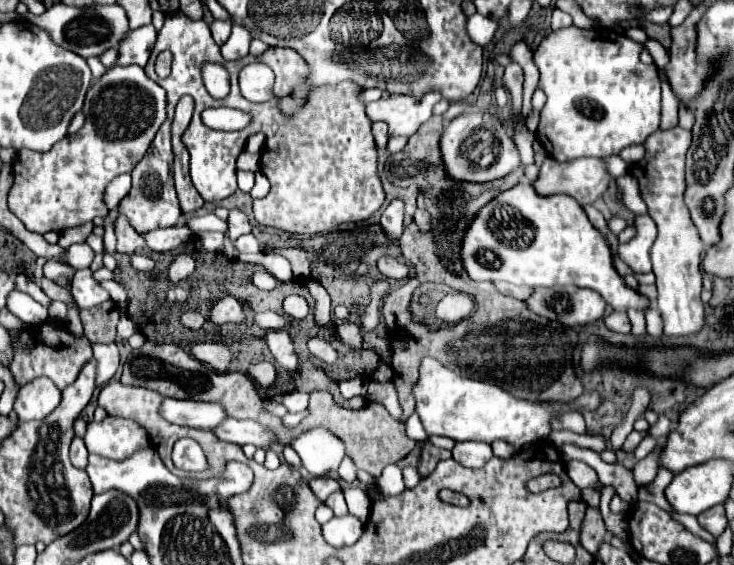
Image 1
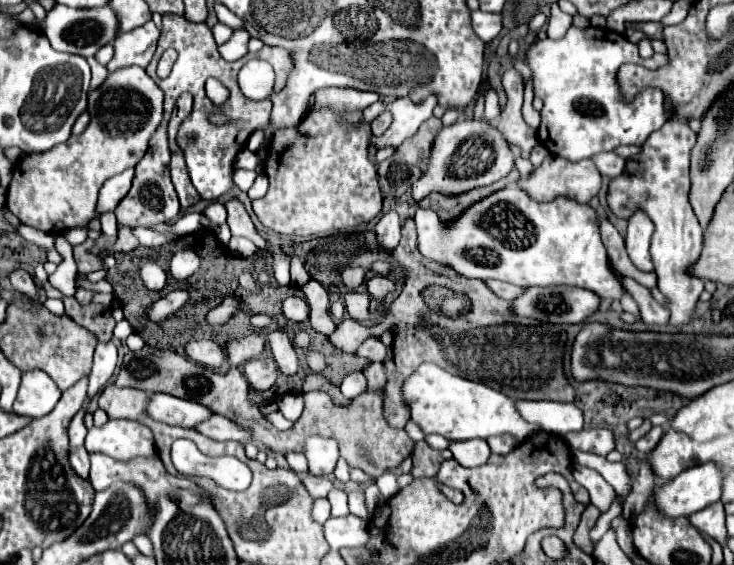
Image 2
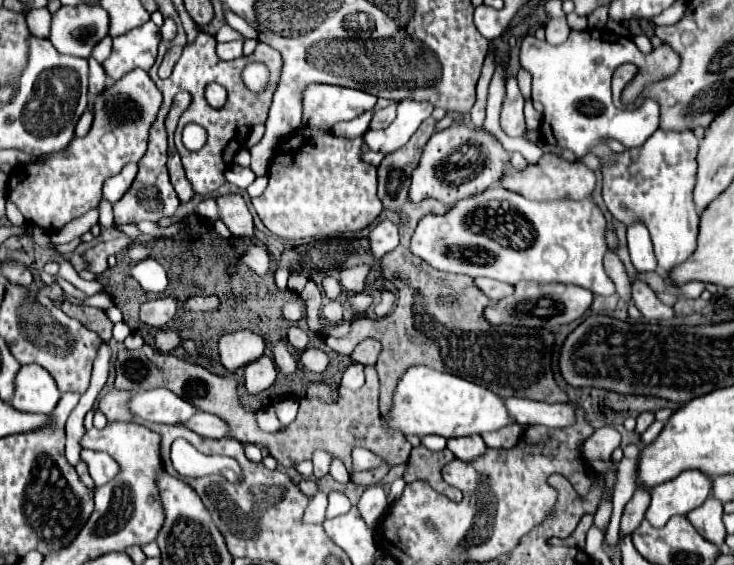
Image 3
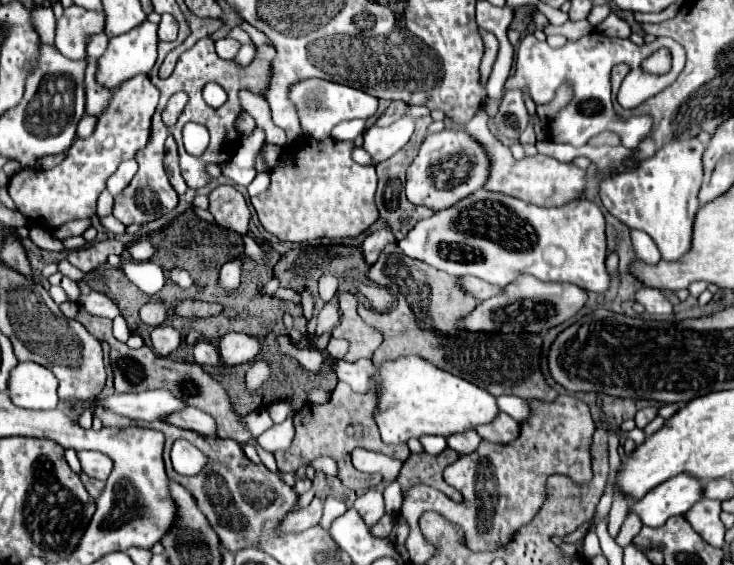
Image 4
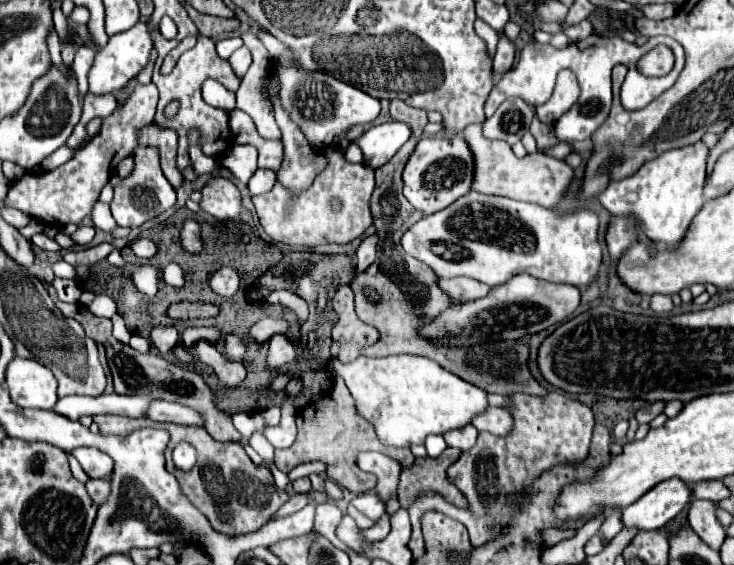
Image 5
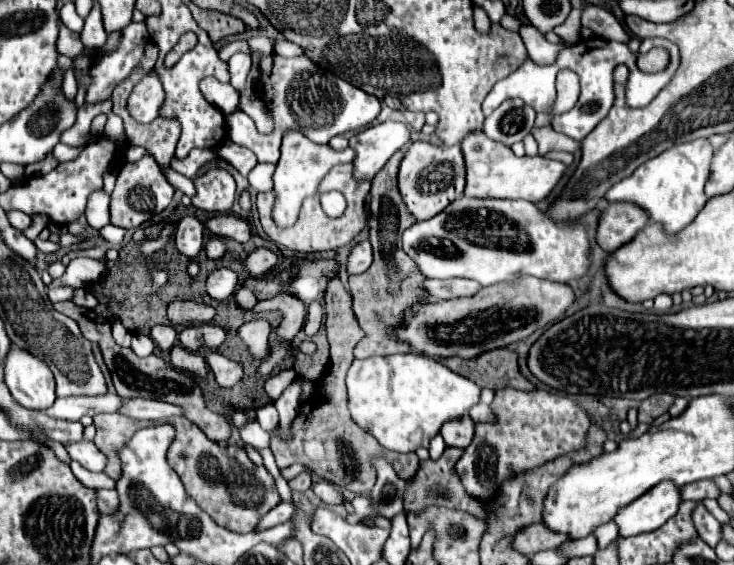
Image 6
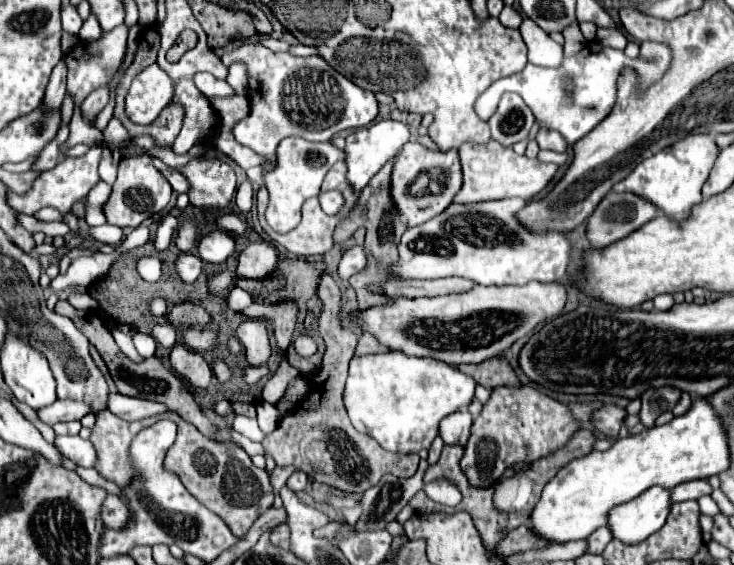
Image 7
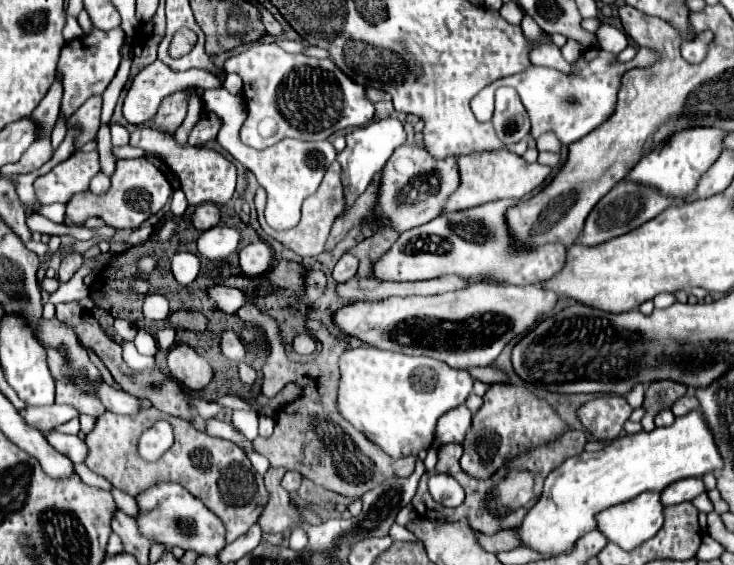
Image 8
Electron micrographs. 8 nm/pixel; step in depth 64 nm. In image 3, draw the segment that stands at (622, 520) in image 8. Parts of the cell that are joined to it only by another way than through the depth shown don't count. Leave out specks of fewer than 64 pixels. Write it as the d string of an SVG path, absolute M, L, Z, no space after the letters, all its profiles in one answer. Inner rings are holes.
M686 470L680 476L650 490L646 520L652 526L664 526L676 514L688 514L712 494L712 482L698 470Z

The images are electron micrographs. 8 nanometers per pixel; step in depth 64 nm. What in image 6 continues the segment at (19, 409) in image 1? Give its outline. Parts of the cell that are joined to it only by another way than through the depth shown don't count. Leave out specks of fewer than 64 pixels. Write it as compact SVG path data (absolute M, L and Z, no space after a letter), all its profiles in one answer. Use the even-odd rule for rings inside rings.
M16 346L6 356L4 380L14 400L30 410L46 410L56 400L54 376L46 362Z

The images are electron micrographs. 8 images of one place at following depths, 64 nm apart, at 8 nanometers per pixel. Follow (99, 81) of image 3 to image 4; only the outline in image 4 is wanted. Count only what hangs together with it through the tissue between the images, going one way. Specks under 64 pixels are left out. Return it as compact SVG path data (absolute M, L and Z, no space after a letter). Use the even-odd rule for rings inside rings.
M88 58L88 68L86 68L86 116L98 116L102 114L102 110L106 110L108 102L110 102L110 90L98 86L98 82L94 82L94 74L96 74L96 60Z

